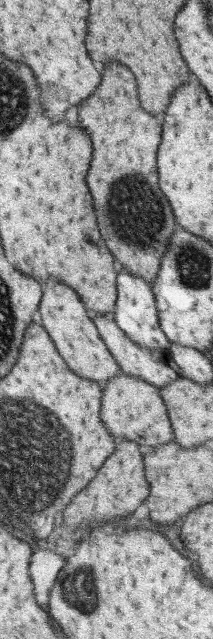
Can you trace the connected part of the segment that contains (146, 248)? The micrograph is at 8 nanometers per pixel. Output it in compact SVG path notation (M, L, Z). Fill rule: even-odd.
M113 63L107 65L105 71L93 97L79 105L79 127L85 129L93 141L93 163L87 185L95 201L97 225L109 251L123 269L131 269L130 273L152 285L175 231L173 211L157 183L161 125L153 115L141 109L135 77L125 65Z

